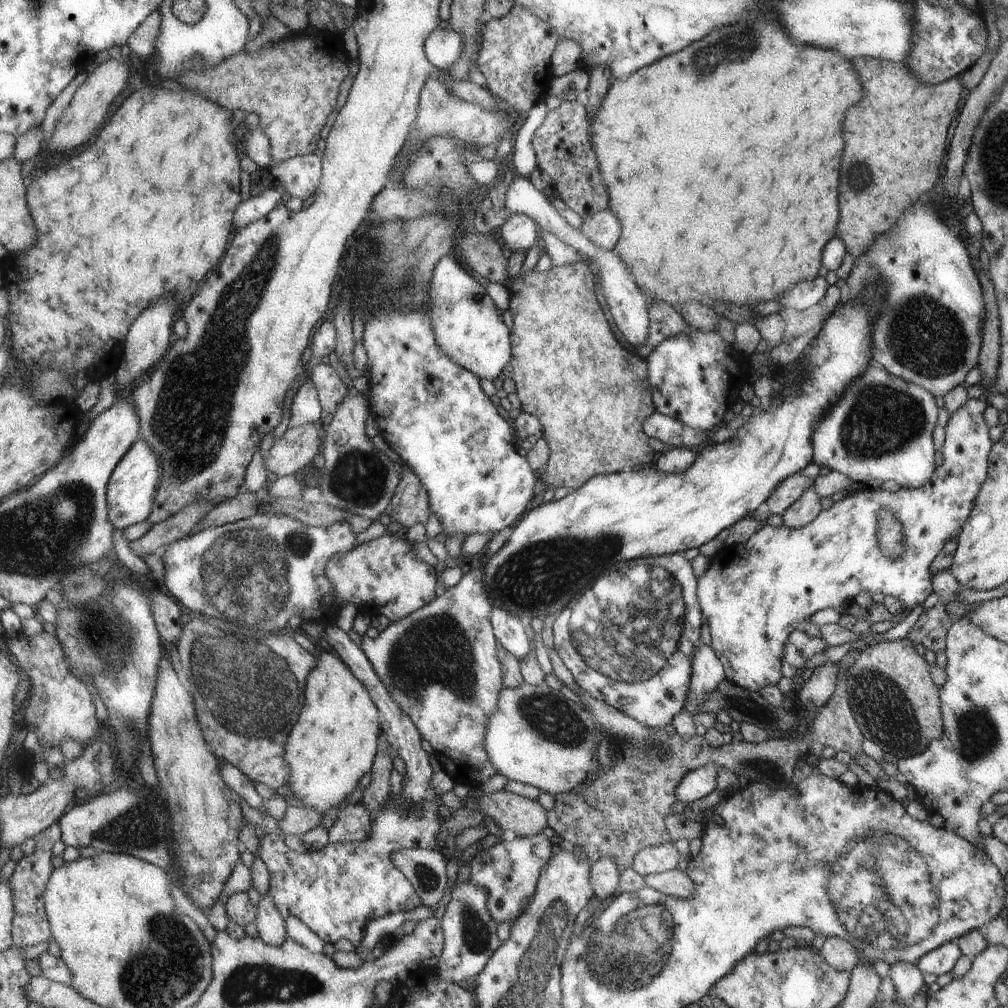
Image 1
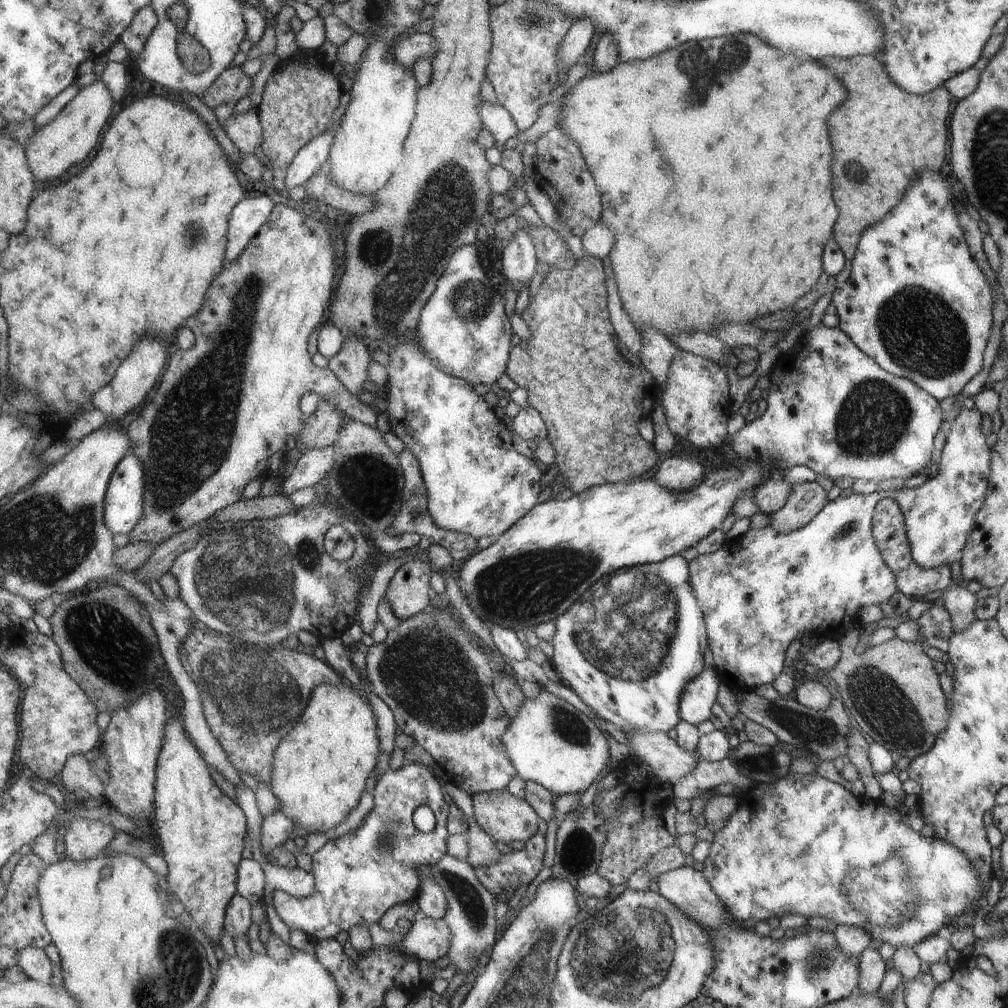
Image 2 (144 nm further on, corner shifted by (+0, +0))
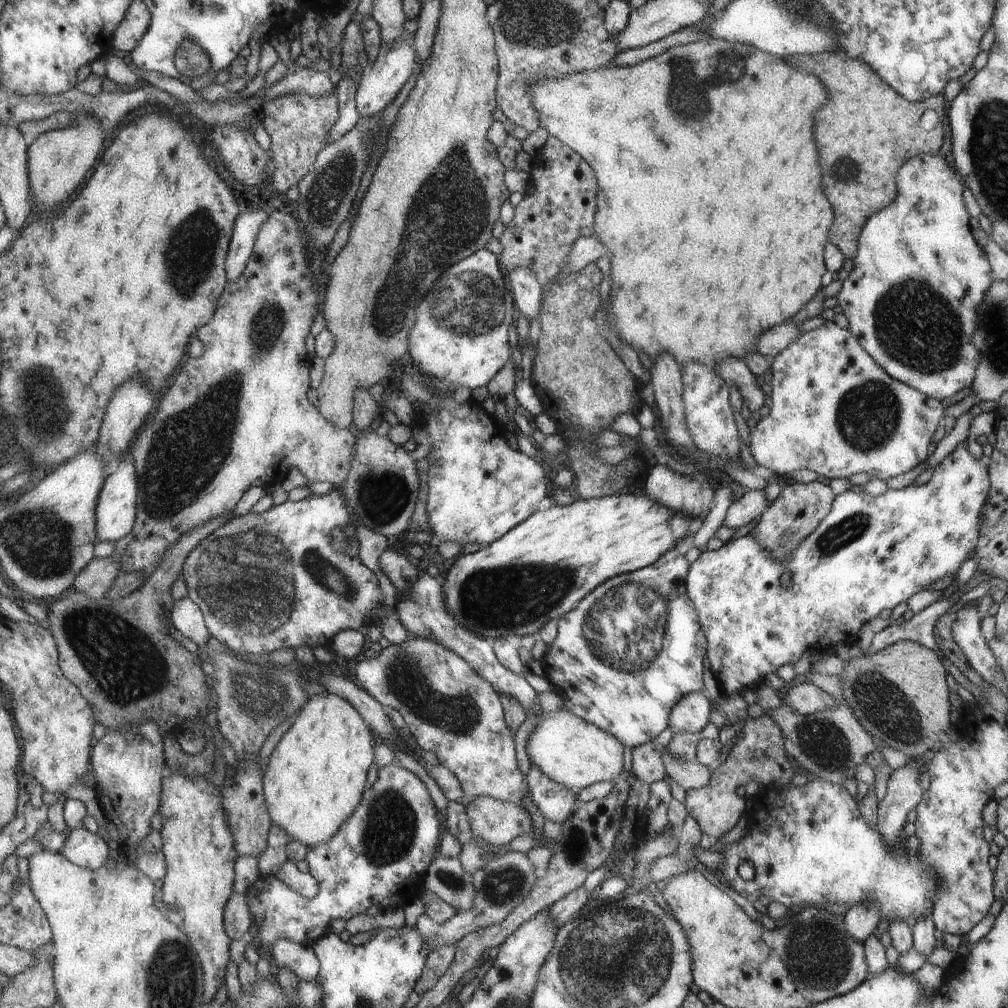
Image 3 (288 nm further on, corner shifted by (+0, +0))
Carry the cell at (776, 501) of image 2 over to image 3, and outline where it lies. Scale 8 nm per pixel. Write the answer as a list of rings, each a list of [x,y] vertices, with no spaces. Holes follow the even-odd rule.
[[[745,490],[743,496],[729,506],[723,524],[729,526],[729,528],[745,526],[745,524],[749,524],[755,516],[763,514],[769,506],[771,506],[771,502],[767,502],[765,490]]]

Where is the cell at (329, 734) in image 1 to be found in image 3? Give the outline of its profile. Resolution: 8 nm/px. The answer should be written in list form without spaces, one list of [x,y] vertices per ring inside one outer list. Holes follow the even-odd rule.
[[[329,692],[313,696],[287,728],[265,774],[265,796],[273,822],[309,850],[327,844],[367,794],[367,774],[373,768],[377,742],[377,732],[353,702]]]

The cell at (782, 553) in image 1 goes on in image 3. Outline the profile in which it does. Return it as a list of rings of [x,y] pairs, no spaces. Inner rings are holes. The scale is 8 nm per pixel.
[[[965,440],[959,442],[955,450],[931,470],[931,474],[933,476],[923,486],[887,490],[881,496],[851,490],[835,496],[831,512],[783,560],[771,558],[761,542],[747,534],[725,542],[715,552],[701,552],[689,564],[685,588],[707,636],[707,660],[721,692],[719,710],[713,708],[709,714],[717,728],[725,726],[725,722],[745,722],[749,714],[743,710],[745,704],[739,700],[739,694],[747,688],[747,684],[757,686],[761,676],[777,672],[781,664],[795,664],[805,648],[829,650],[839,646],[839,642],[851,642],[859,626],[873,618],[879,610],[893,610],[893,606],[905,602],[911,594],[925,590],[941,576],[953,576],[957,566],[967,558],[967,552],[977,548],[977,530],[981,528],[977,518],[991,488],[987,460],[971,456]],[[785,572],[789,574],[789,582],[783,588],[779,578]]]

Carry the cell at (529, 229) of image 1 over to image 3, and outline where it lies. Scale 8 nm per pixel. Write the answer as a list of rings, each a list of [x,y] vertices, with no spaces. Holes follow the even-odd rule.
[[[525,266],[515,268],[513,272],[509,272],[509,284],[511,290],[515,292],[519,312],[523,312],[529,320],[541,314],[547,288],[543,286],[541,278],[533,268],[525,268]]]

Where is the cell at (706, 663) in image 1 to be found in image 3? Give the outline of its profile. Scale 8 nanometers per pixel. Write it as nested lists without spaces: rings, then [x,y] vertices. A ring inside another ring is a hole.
[[[689,692],[685,694],[673,708],[669,726],[673,732],[689,732],[699,734],[707,722],[711,722],[709,714],[713,710],[713,702],[707,692]]]

